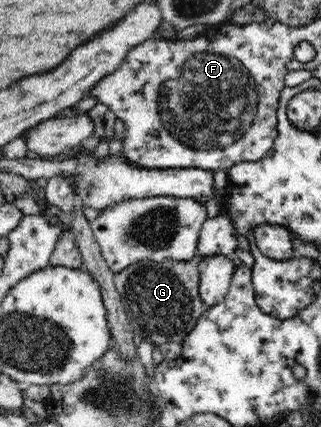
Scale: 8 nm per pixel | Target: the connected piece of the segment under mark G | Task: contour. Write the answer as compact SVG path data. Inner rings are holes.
M199 258L155 261L140 260L114 273L114 283L122 296L122 307L136 336L142 336L155 346L164 342L181 342L195 326L197 318L207 308L201 300Z

